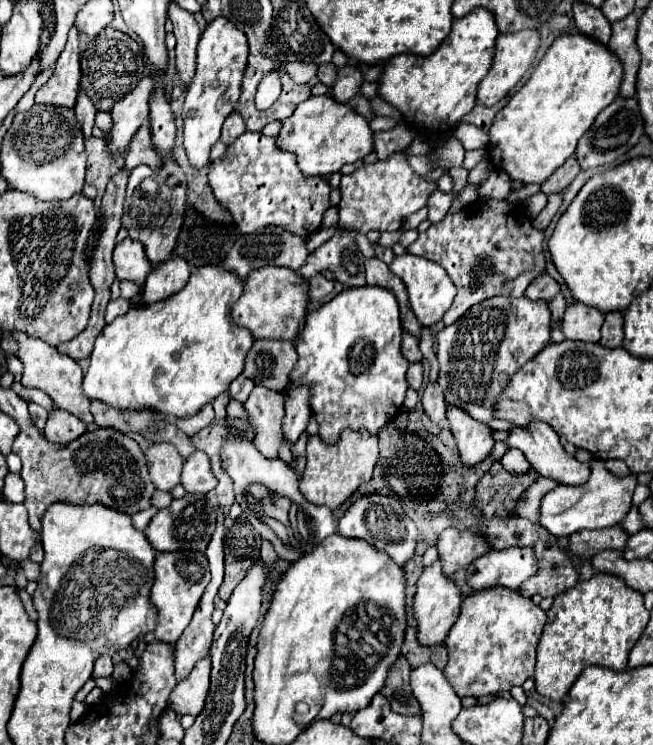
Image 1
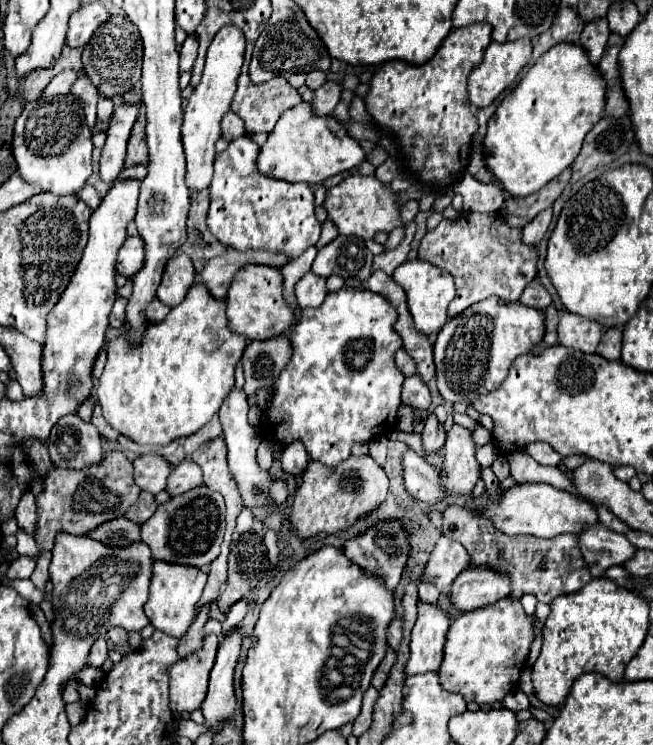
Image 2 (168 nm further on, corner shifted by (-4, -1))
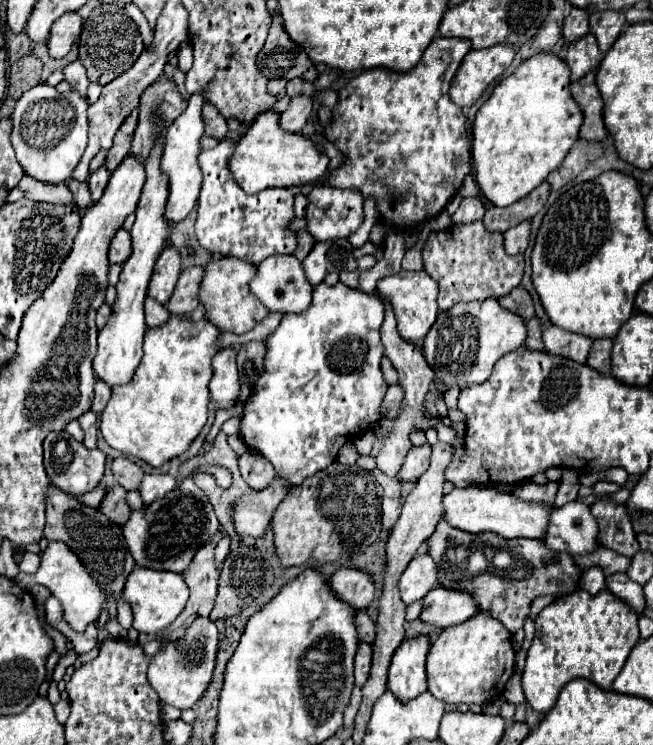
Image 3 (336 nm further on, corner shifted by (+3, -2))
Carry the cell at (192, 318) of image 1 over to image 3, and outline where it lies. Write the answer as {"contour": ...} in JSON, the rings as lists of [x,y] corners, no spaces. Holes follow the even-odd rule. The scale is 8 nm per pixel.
{"contour":[[[176,316],[164,326],[146,330],[144,356],[132,382],[112,388],[112,398],[100,414],[104,440],[126,456],[136,456],[160,468],[184,454],[208,420],[208,382],[212,378],[212,358],[220,350],[214,346],[220,330],[208,322],[188,322]]]}

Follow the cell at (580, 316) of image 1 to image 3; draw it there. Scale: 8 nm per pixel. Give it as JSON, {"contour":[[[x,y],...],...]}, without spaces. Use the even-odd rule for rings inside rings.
{"contour":[[[552,324],[544,326],[542,342],[544,342],[546,352],[550,352],[554,356],[564,356],[564,358],[576,360],[580,364],[586,362],[586,358],[590,354],[590,346],[592,346],[592,340],[588,336],[566,332]]]}

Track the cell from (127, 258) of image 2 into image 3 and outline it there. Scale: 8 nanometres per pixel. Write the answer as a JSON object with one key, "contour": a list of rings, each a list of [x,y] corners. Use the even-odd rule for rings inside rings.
{"contour":[[[118,230],[110,242],[110,252],[108,252],[108,260],[110,264],[124,264],[128,260],[132,252],[132,242],[130,242],[130,232],[126,230]]]}

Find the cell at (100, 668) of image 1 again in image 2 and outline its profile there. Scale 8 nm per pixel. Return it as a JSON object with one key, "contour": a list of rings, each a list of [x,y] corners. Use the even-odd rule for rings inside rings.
{"contour":[[[97,639],[89,651],[89,665],[91,667],[103,667],[103,663],[109,659],[109,647],[105,639]]]}

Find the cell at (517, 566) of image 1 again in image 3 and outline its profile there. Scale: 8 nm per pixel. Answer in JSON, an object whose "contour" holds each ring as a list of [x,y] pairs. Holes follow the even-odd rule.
{"contour":[[[434,588],[422,600],[422,612],[418,620],[436,626],[436,628],[450,628],[460,622],[466,622],[470,616],[478,612],[472,596],[458,590]]]}

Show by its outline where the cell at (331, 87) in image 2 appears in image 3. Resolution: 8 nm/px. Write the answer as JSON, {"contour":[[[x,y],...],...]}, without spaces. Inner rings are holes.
{"contour":[[[294,96],[290,98],[288,108],[280,114],[280,126],[288,132],[300,132],[314,110],[314,102],[308,96]]]}

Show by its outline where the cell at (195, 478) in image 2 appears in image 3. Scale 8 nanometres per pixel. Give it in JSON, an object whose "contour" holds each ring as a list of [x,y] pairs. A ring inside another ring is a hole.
{"contour":[[[146,474],[140,484],[142,502],[148,506],[158,498],[164,498],[168,492],[176,488],[176,478],[170,474]]]}

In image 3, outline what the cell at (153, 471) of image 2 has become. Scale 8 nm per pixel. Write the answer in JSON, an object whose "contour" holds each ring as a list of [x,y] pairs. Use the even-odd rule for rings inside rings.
{"contour":[[[120,456],[120,458],[112,460],[112,474],[114,474],[116,482],[120,486],[124,486],[126,490],[138,490],[140,480],[144,476],[142,468],[136,466],[134,462],[130,462],[126,456]]]}

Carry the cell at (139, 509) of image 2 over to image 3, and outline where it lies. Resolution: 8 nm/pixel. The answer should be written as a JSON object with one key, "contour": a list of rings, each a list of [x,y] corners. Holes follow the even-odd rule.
{"contour":[[[112,486],[108,488],[106,496],[102,498],[98,512],[102,512],[104,516],[108,516],[114,524],[124,524],[130,518],[130,508],[126,504],[126,490],[122,486]]]}

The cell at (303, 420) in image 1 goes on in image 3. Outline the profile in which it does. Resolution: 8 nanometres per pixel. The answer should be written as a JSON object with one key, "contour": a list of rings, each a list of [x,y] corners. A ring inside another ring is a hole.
{"contour":[[[278,476],[274,484],[268,486],[266,490],[244,494],[240,496],[240,500],[232,504],[232,522],[240,540],[246,540],[246,538],[256,540],[266,534],[276,506],[288,494],[284,484],[286,480]]]}

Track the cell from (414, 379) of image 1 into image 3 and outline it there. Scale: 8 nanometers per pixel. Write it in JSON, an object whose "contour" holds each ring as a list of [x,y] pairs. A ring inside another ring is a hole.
{"contour":[[[388,386],[388,392],[384,394],[384,400],[382,400],[382,408],[380,408],[380,414],[382,418],[392,418],[396,416],[396,412],[400,410],[400,404],[402,404],[402,398],[404,398],[404,390],[400,386]]]}

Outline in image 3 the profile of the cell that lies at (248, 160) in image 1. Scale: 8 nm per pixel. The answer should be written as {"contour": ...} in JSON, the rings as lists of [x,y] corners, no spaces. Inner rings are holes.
{"contour":[[[220,140],[212,150],[202,150],[198,164],[202,170],[202,188],[198,196],[196,238],[202,248],[212,254],[236,256],[250,264],[260,264],[268,256],[292,254],[296,248],[296,236],[288,228],[294,218],[292,204],[294,194],[288,188],[268,188],[258,194],[246,194],[228,172],[228,160],[236,142]]]}

